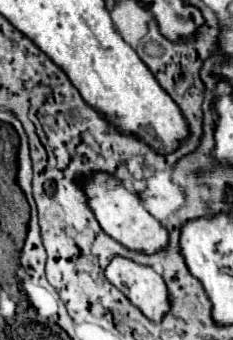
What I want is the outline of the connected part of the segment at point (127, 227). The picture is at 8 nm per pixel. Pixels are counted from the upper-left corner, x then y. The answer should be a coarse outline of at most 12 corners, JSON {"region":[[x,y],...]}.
{"region":[[114,175],[80,179],[100,227],[156,253],[166,229]]}

